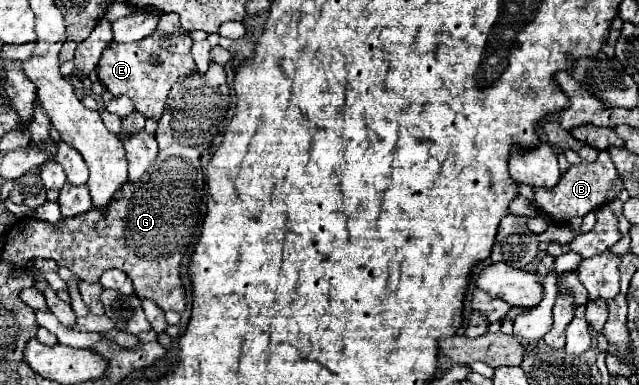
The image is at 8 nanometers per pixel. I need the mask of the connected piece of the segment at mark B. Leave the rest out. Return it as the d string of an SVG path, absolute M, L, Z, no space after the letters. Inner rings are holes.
M600 152L596 162L592 162L592 164L582 160L578 166L570 166L568 172L562 174L560 182L556 186L552 186L550 190L548 188L534 188L534 204L554 224L568 224L572 218L584 216L586 212L616 200L620 190L622 190L622 182L620 182L614 162L610 160L608 152Z

